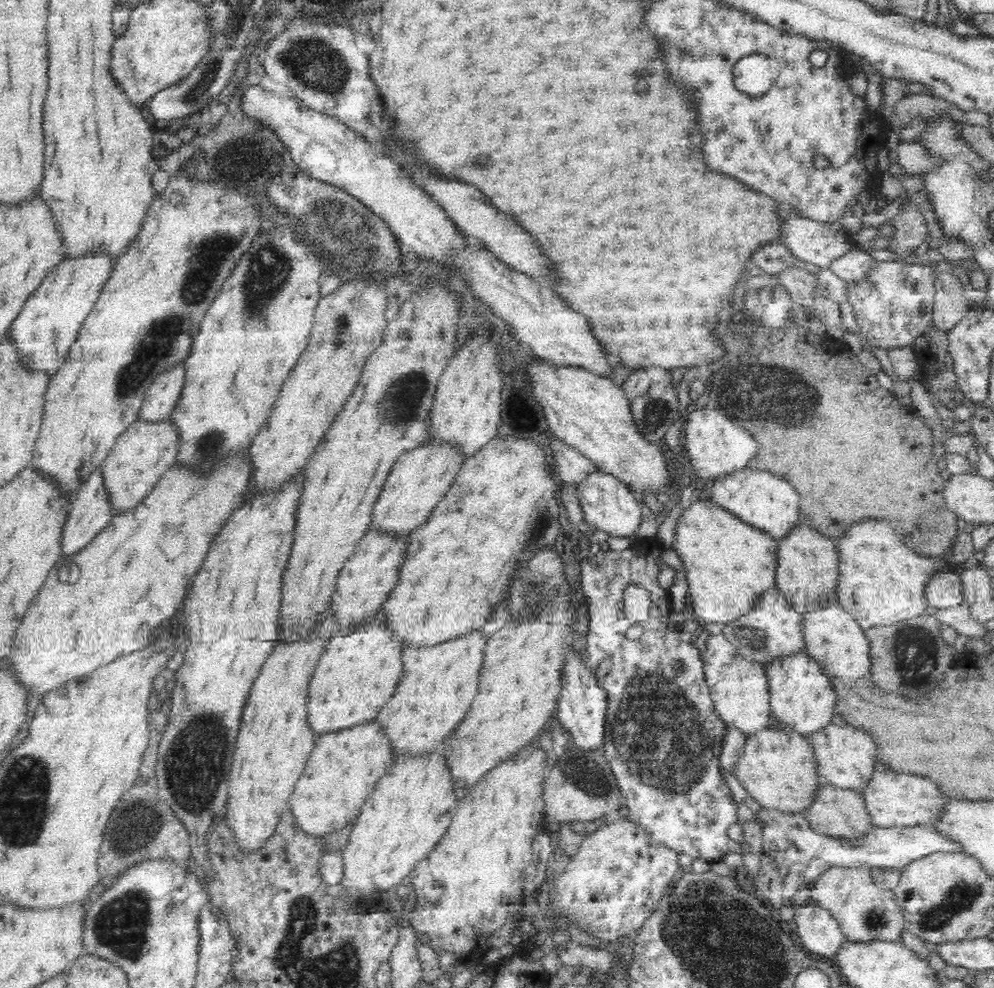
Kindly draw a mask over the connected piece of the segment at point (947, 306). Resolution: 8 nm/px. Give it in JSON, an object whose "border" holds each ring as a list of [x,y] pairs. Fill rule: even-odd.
{"border":[[[948,271],[940,272],[935,279],[935,304],[932,323],[942,331],[948,332],[971,310],[971,303],[965,290],[954,284]]]}

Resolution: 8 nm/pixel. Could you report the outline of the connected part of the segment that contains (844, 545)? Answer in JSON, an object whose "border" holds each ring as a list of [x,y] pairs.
{"border":[[[883,520],[862,522],[838,542],[840,582],[838,606],[847,610],[864,630],[894,626],[930,614],[927,588],[935,574],[948,569],[946,557],[925,557],[902,542],[899,533]]]}

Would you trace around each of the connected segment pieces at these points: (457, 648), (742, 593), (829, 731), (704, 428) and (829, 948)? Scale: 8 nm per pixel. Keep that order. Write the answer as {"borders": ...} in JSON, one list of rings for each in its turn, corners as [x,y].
{"borders":[[[[473,630],[450,640],[450,642],[437,643],[436,646],[410,646],[403,654],[404,674],[400,678],[398,690],[392,696],[390,702],[382,706],[382,712],[378,714],[380,722],[388,730],[390,738],[396,746],[396,756],[402,752],[423,753],[424,750],[440,748],[438,744],[444,740],[460,724],[460,720],[468,714],[474,696],[480,690],[480,670],[484,664],[484,650],[488,644],[488,636],[480,630]]],[[[709,497],[694,500],[679,516],[673,548],[682,560],[695,619],[726,625],[754,612],[763,595],[777,588],[778,541],[742,522]]],[[[831,724],[820,733],[808,737],[816,751],[820,765],[820,775],[830,785],[843,790],[864,791],[870,786],[876,774],[876,761],[879,756],[878,746],[868,731],[857,729],[852,725]]],[[[703,408],[686,414],[686,420],[685,448],[692,462],[692,468],[706,480],[716,480],[735,473],[736,470],[746,469],[760,452],[758,442],[744,428],[732,424],[720,412]]],[[[811,901],[804,906],[795,906],[794,920],[798,925],[799,944],[814,954],[835,959],[848,941],[830,911]]]]}

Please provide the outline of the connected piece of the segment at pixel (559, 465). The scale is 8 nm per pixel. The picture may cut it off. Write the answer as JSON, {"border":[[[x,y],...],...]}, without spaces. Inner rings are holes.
{"border":[[[556,437],[550,438],[546,446],[548,456],[552,456],[552,465],[556,469],[556,476],[561,482],[578,486],[584,482],[592,472],[599,470],[598,465],[590,458],[580,454],[575,447],[560,441]]]}

